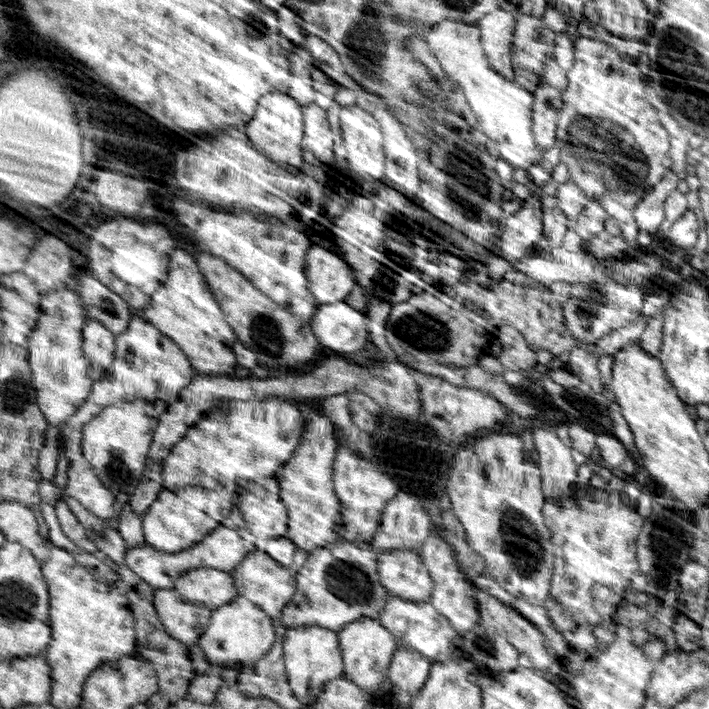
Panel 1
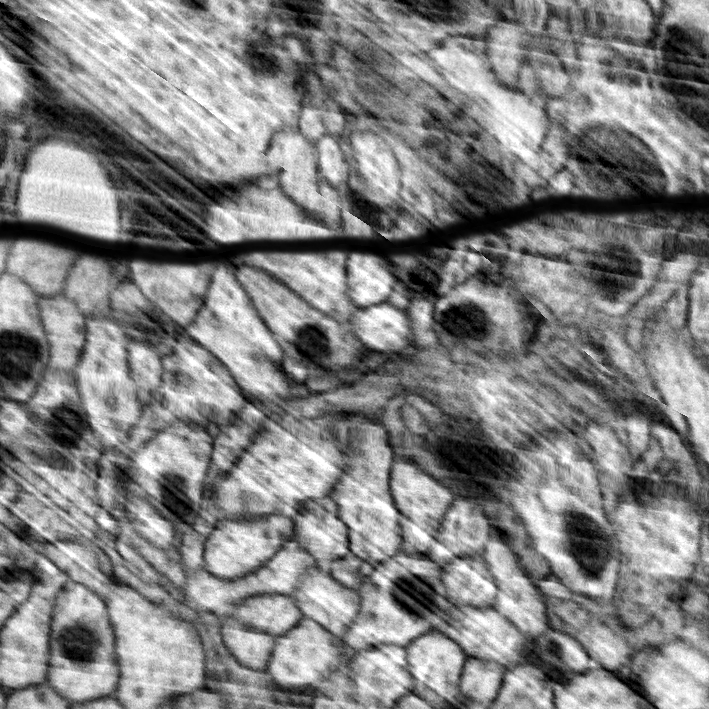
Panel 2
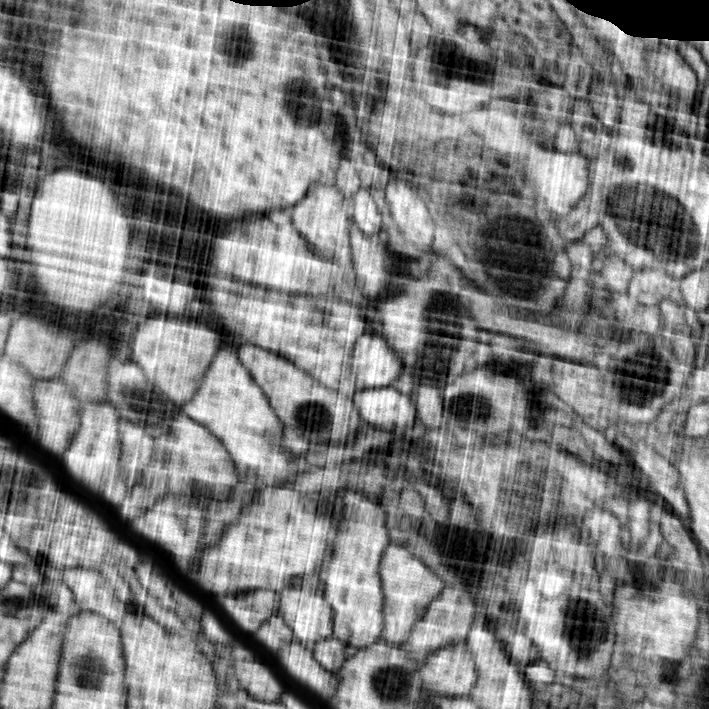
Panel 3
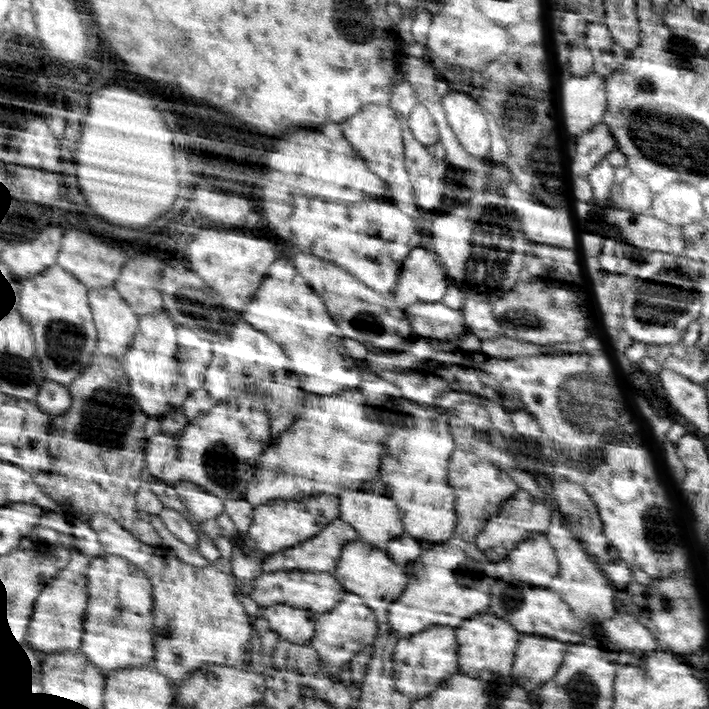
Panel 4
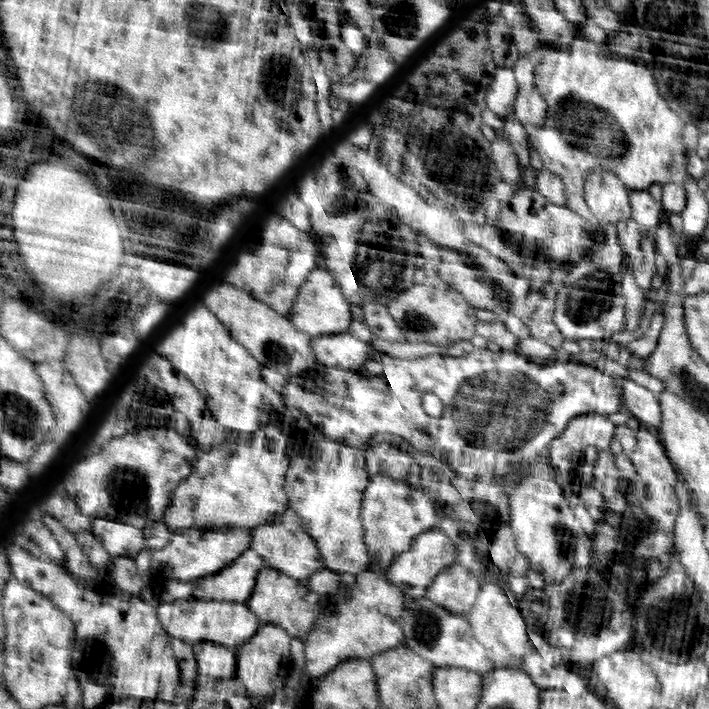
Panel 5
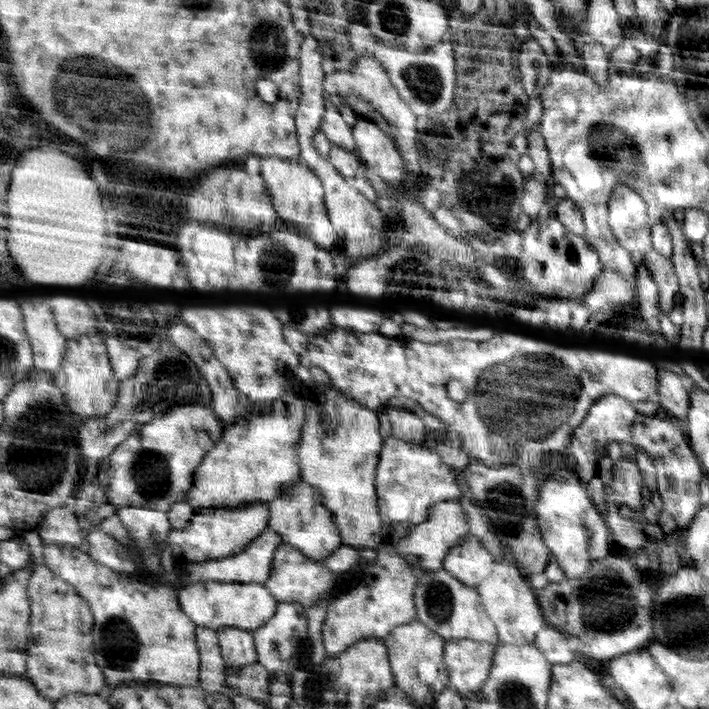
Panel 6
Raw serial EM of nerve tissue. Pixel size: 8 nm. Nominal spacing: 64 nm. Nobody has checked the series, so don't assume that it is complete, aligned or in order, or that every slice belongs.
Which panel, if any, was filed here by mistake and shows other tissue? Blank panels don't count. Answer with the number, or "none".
none

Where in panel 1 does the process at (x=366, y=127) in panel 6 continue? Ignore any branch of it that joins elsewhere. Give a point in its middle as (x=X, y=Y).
(x=361, y=135)

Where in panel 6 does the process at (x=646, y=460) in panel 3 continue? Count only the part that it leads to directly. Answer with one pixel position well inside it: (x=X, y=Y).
(x=672, y=393)

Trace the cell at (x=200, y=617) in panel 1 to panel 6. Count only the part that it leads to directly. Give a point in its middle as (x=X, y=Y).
(x=237, y=646)

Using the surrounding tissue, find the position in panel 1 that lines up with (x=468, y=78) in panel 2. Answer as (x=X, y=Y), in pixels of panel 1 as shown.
(x=460, y=62)

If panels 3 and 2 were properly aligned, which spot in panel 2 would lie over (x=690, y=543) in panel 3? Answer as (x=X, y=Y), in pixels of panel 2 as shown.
(x=690, y=458)

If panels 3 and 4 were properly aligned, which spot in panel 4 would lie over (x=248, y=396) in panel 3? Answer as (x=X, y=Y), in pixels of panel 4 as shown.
(x=307, y=304)

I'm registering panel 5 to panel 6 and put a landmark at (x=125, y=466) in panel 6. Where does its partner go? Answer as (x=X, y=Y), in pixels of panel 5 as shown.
(x=95, y=478)

